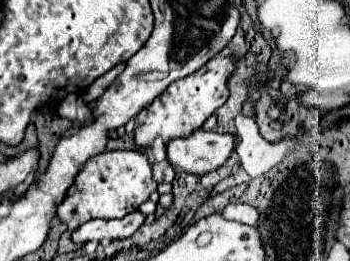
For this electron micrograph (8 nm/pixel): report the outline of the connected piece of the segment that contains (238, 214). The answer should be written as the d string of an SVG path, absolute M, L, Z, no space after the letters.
M244 202L228 204L222 210L222 216L226 220L236 220L236 222L242 222L242 224L248 224L248 226L260 226L260 222L262 222L262 214L254 206L244 204Z

